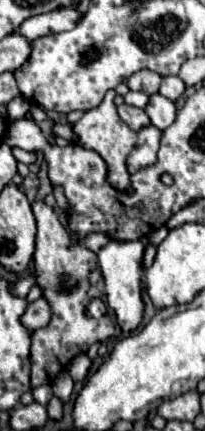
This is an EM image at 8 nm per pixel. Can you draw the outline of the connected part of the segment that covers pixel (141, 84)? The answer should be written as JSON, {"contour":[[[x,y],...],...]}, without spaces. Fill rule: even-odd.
{"contour":[[[139,70],[137,74],[133,74],[127,80],[127,86],[131,90],[141,90],[141,92],[145,92],[149,96],[159,92],[159,84],[161,84],[161,76],[159,74],[153,74],[151,70]]]}

